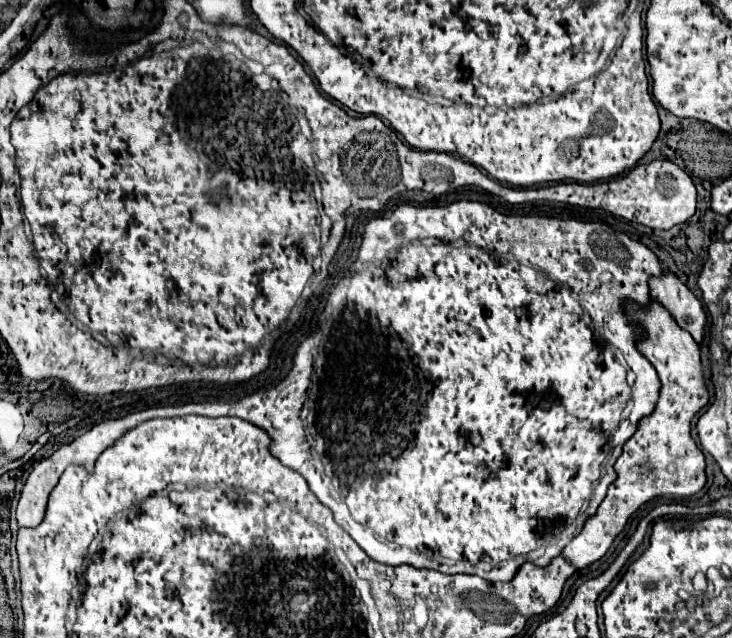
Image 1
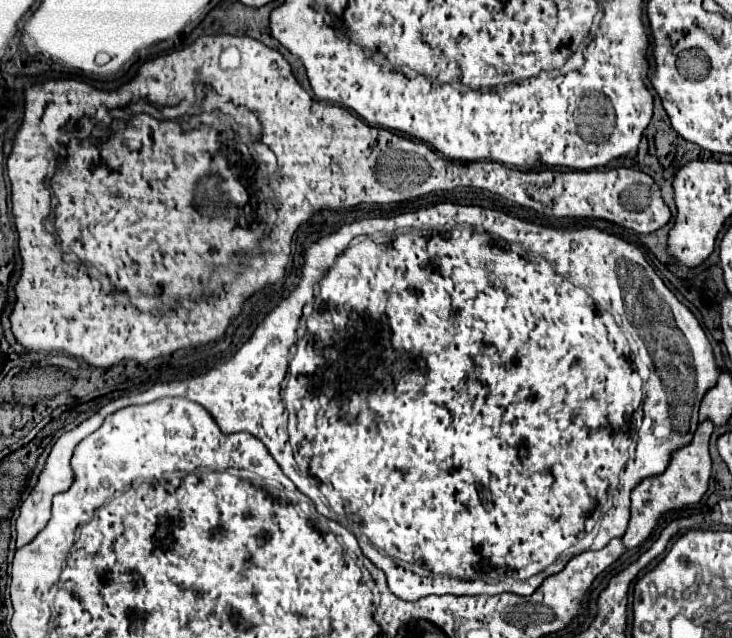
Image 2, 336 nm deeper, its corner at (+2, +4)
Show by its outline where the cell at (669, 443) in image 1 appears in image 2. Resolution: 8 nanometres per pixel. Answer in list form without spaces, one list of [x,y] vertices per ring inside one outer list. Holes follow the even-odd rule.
[[[702,421],[692,437],[692,441],[686,445],[686,447],[680,447],[666,471],[662,475],[654,475],[650,479],[642,479],[642,483],[638,483],[638,487],[634,487],[632,491],[632,509],[630,509],[630,523],[628,523],[628,529],[626,533],[622,535],[622,545],[626,549],[634,549],[636,545],[640,545],[648,535],[650,531],[654,529],[656,525],[656,519],[668,511],[668,509],[680,509],[684,505],[692,505],[692,503],[698,503],[706,489],[708,489],[708,479],[710,479],[710,455],[708,455],[708,441],[710,441],[710,435],[714,431],[714,425],[710,421]]]

